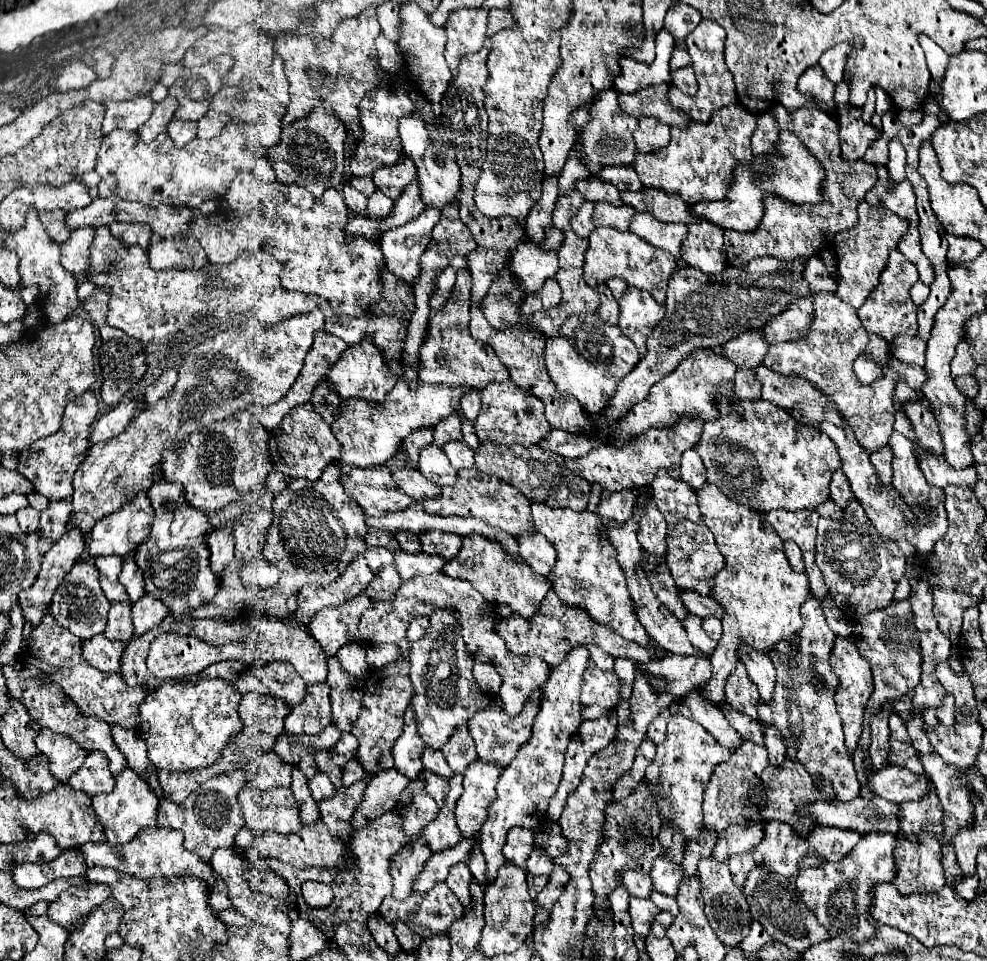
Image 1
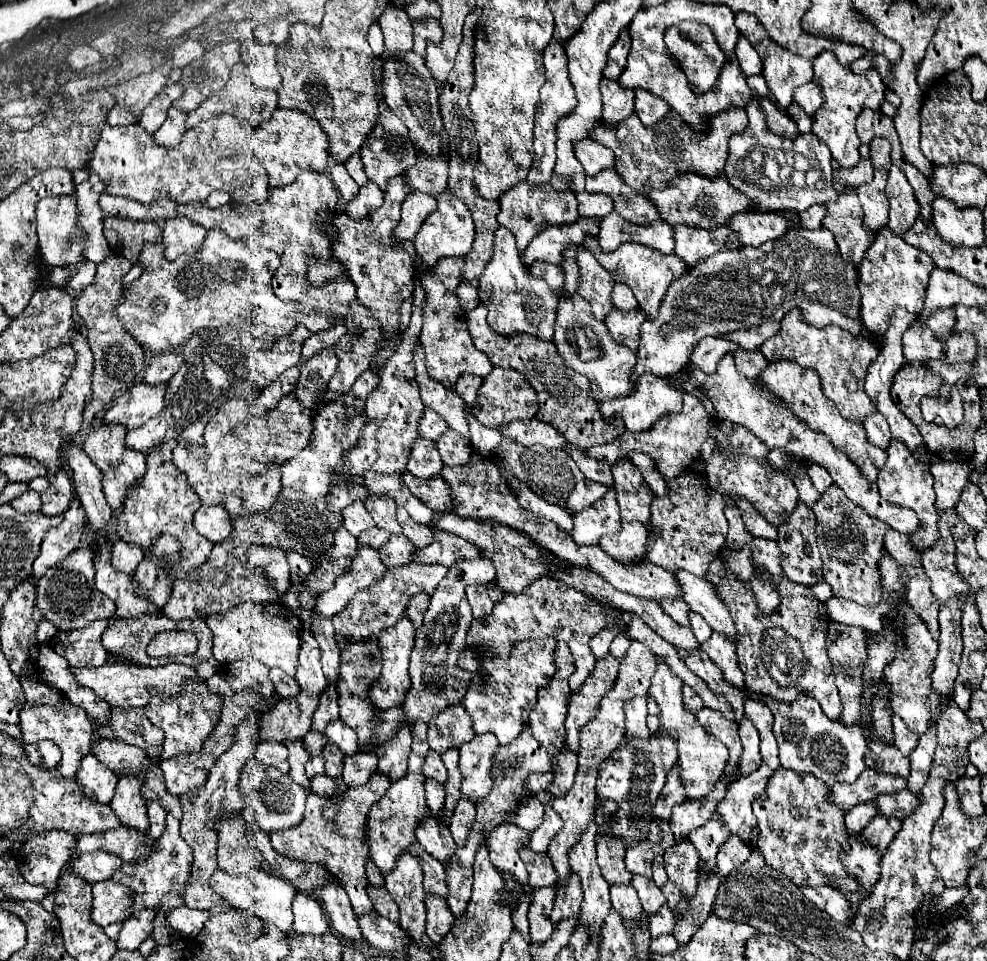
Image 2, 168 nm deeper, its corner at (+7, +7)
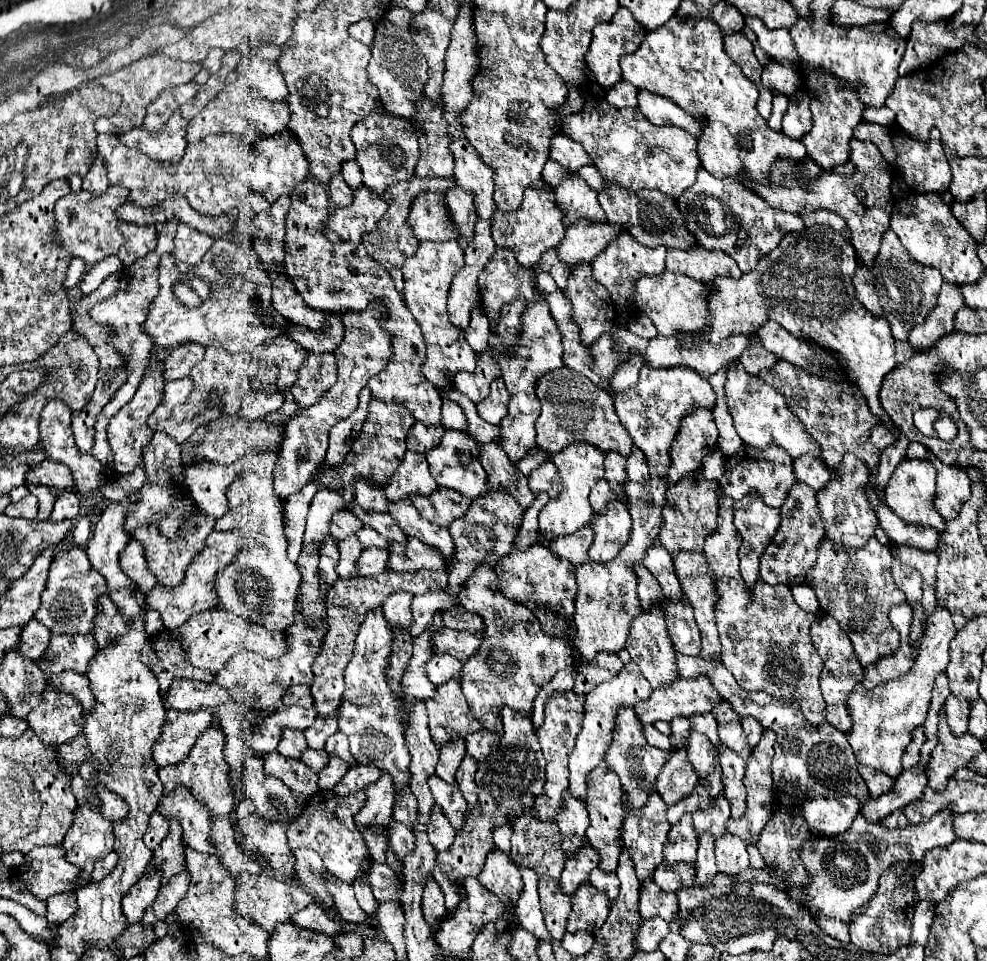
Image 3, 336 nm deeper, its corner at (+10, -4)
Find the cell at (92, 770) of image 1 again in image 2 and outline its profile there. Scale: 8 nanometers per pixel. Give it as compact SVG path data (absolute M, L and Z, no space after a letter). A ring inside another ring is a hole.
M88 754L84 756L84 760L80 760L80 772L76 772L74 778L82 786L86 798L90 798L92 802L110 804L118 778L94 754Z

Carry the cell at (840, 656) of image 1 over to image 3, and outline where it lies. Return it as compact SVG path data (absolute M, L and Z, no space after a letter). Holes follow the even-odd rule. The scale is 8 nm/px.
M819 613L817 619L813 621L813 627L811 627L811 639L813 639L813 645L817 647L817 653L819 657L823 659L825 667L823 667L823 673L821 673L821 691L823 691L823 699L827 703L827 721L843 731L843 733L849 733L851 727L853 727L853 719L849 715L849 707L847 707L847 697L851 695L853 687L863 679L863 669L859 665L859 659L853 651L853 645L849 641L849 637L845 635L845 631L841 631L839 623L831 617L831 615L825 615L825 613Z

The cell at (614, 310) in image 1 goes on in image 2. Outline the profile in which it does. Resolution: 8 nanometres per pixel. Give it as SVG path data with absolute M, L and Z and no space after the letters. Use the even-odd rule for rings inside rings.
M584 246L578 248L576 264L580 270L578 294L590 302L594 318L604 320L606 314L614 308L614 304L612 304L614 280L612 280L610 272L606 272L600 266L600 262L592 256L592 252L588 252Z

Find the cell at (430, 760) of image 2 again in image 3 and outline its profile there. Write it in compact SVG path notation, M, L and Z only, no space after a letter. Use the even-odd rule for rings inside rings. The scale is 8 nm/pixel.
M437 775L429 777L429 789L435 797L435 803L445 811L447 819L451 821L451 825L455 829L461 829L463 825L463 813L465 813L465 799L459 791L457 785L449 785L443 779L439 779Z

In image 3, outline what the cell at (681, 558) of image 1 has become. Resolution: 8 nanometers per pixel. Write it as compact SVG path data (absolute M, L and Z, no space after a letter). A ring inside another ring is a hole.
M693 471L693 475L685 475L685 479L679 479L675 485L667 487L667 503L663 507L659 543L669 551L669 555L677 555L681 551L703 551L705 537L717 529L719 493L719 483L707 481L701 471Z

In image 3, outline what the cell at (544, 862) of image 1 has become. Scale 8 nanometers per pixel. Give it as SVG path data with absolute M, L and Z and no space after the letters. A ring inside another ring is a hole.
M567 691L565 695L553 695L547 699L545 703L545 721L543 725L537 729L537 737L539 743L543 747L543 755L547 759L547 781L545 781L545 789L539 797L535 797L535 805L533 805L533 813L541 819L541 821L549 821L549 823L557 823L557 813L563 807L563 793L569 787L569 769L567 769L567 761L569 755L575 747L575 737L581 729L581 719L583 719L583 701L585 695L575 695L573 691Z

